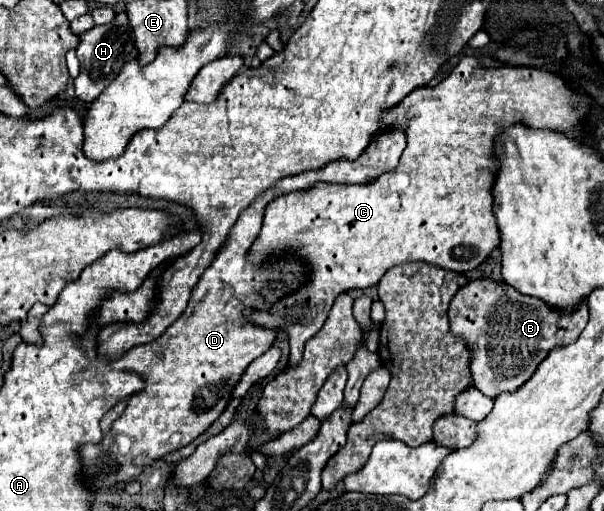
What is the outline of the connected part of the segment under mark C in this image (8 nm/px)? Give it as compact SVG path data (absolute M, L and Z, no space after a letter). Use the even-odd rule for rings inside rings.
M463 57L453 73L437 87L417 87L401 103L383 111L375 137L389 129L403 129L407 137L407 147L395 169L379 175L367 185L321 181L311 189L291 191L267 203L261 231L251 245L247 259L253 267L263 267L269 261L293 257L305 267L307 281L267 311L245 309L245 319L257 327L285 331L291 345L289 361L295 365L301 361L303 343L323 327L327 313L341 291L373 287L387 269L403 263L429 263L455 273L475 269L491 249L499 245L499 231L491 211L493 197L489 191L497 171L493 159L493 137L497 131L521 121L527 127L557 129L565 135L583 139L581 119L587 111L587 101L575 97L559 77L545 69L483 67L475 57Z

